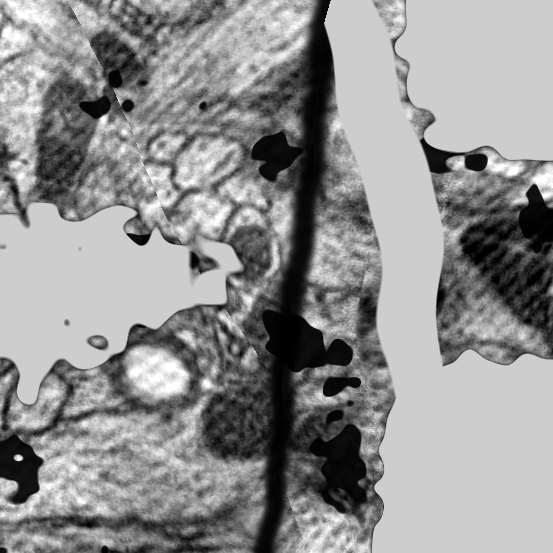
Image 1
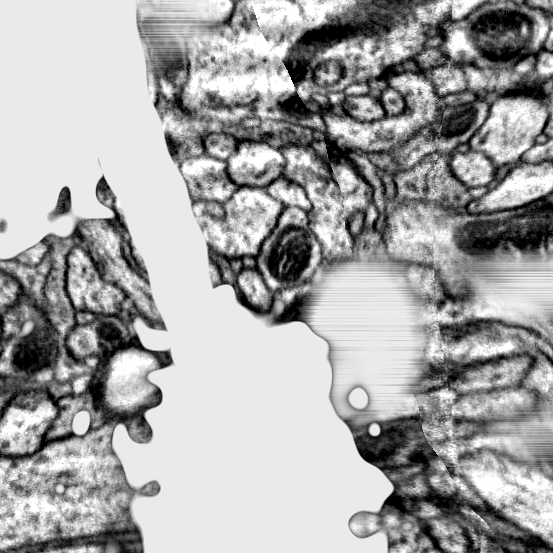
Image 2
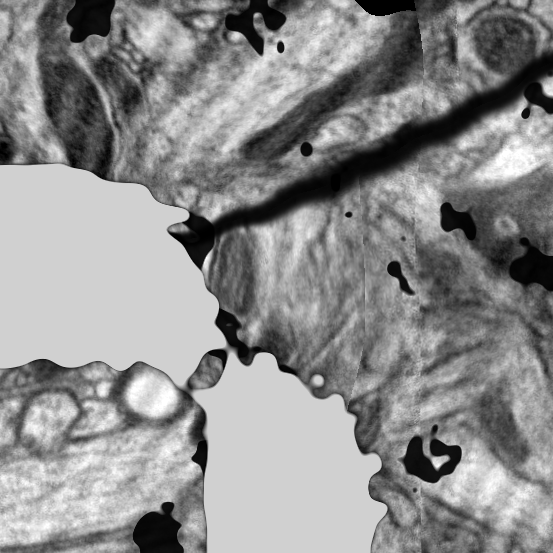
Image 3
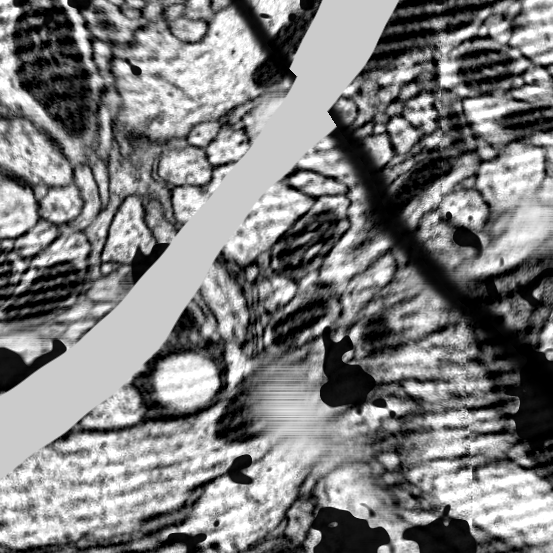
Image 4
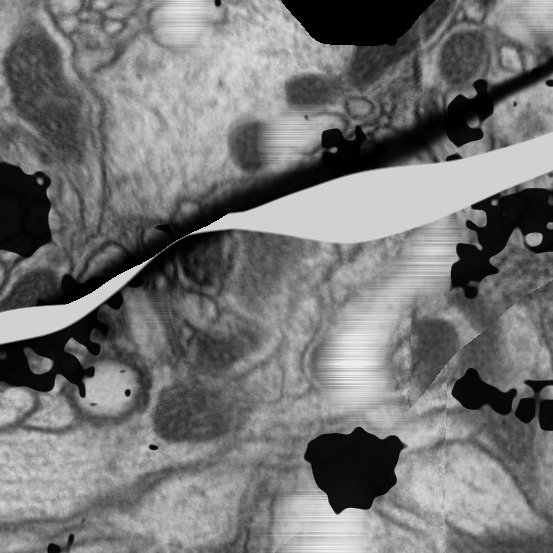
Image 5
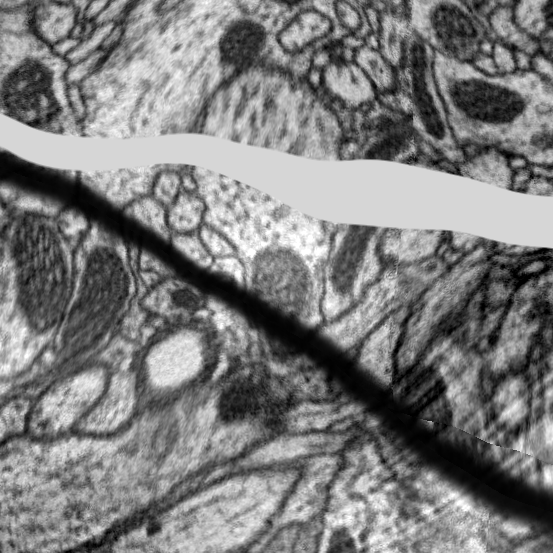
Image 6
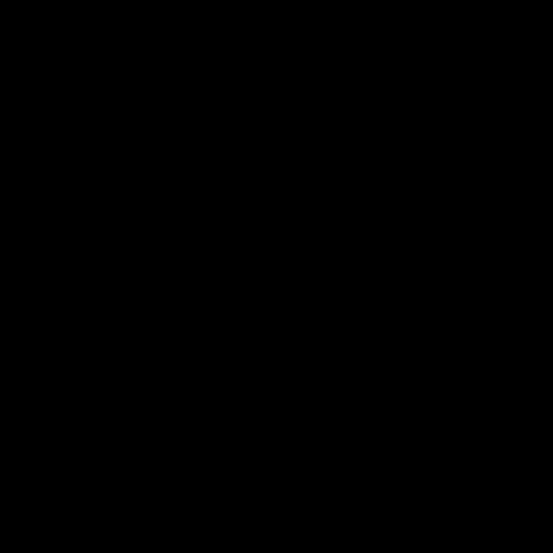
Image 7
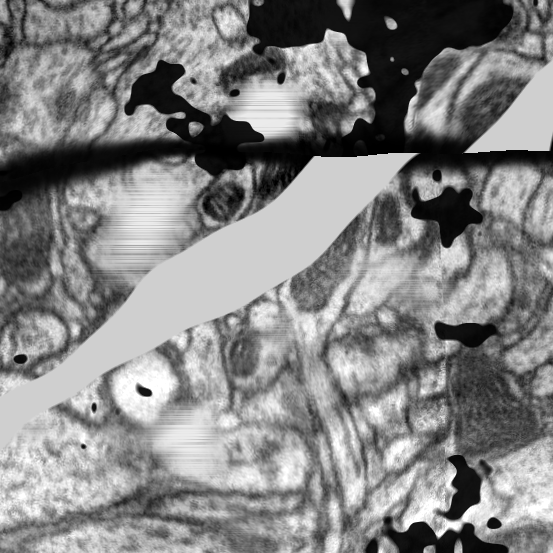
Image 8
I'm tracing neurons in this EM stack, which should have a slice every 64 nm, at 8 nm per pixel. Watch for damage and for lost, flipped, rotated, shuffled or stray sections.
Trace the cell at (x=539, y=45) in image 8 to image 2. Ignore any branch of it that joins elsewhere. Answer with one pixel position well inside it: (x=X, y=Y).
(x=550, y=65)

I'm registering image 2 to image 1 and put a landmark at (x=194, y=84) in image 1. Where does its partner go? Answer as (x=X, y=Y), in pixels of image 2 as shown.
(x=230, y=96)

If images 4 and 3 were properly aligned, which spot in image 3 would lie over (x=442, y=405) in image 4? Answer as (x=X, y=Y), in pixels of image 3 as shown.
(x=398, y=374)

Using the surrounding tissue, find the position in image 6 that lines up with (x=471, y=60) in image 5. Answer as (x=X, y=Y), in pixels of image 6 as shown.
(x=463, y=40)

